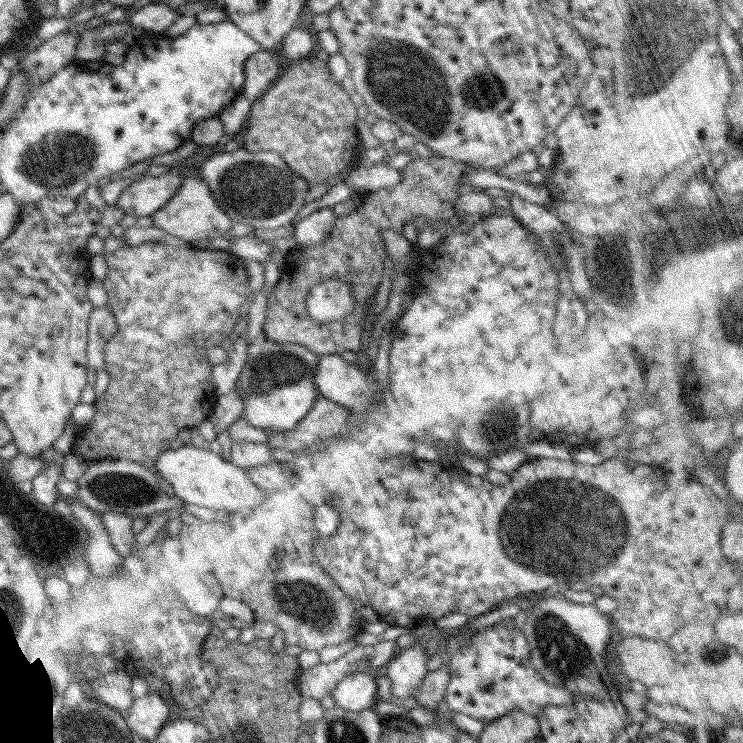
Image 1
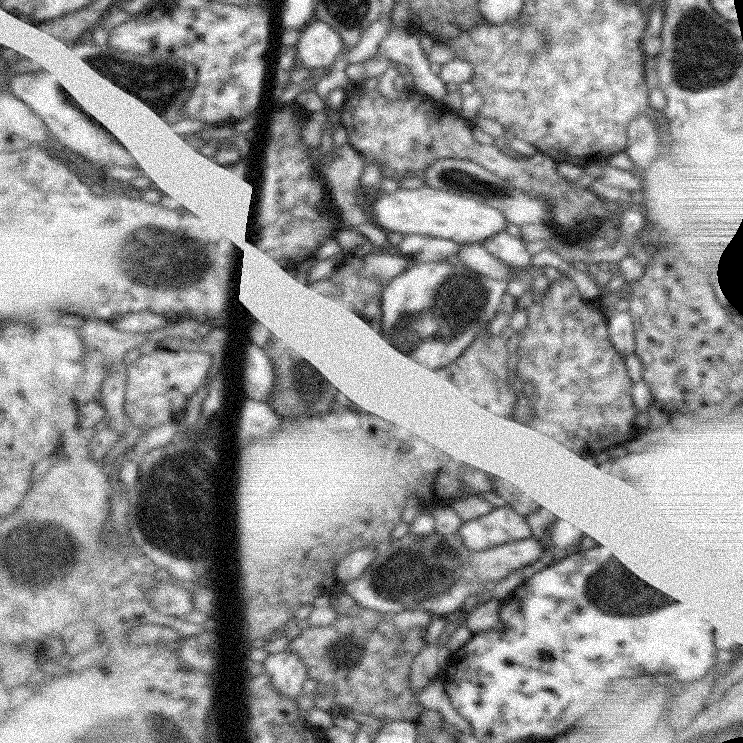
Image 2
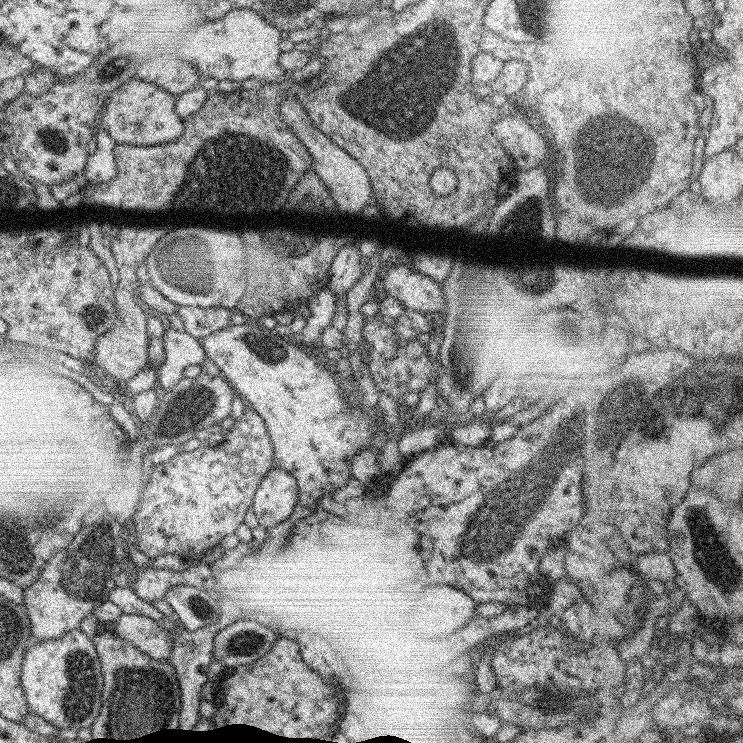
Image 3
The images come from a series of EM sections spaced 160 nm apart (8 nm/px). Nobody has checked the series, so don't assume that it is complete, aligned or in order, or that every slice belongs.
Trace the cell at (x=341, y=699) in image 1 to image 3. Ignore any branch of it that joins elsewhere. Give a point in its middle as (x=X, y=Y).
(x=277, y=495)

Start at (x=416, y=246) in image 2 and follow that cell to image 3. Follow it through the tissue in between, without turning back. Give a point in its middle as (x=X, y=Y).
(x=198, y=323)

